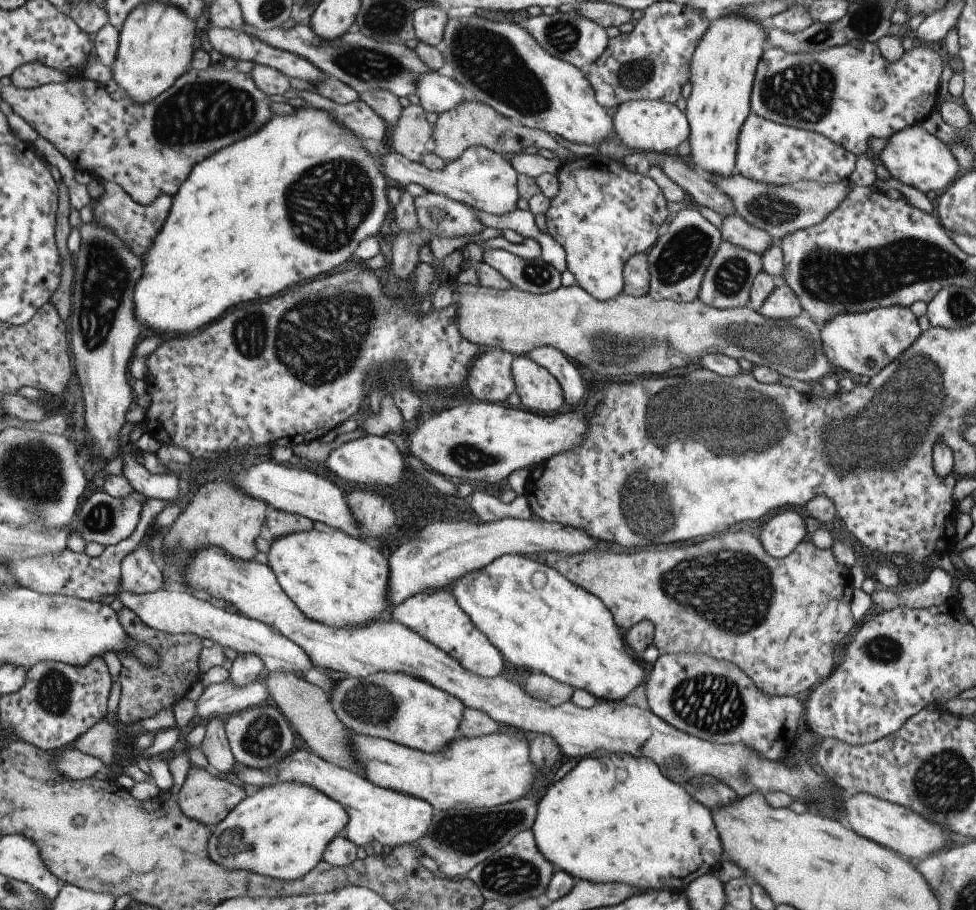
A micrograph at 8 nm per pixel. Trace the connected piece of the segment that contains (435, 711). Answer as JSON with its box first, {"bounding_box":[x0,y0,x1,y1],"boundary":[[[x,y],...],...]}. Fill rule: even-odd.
{"bounding_box":[328,671,465,753],"boundary":[[[385,671],[374,672],[359,678],[343,678],[336,682],[328,698],[337,720],[349,731],[396,742],[426,753],[440,751],[447,747],[448,743],[452,743],[453,739],[459,737],[458,724],[465,708],[460,700],[423,679],[405,673]]]}

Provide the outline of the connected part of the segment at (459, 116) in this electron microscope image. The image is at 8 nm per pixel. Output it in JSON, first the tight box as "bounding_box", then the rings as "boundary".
{"bounding_box":[432,97,575,164],"boundary":[[[468,97],[459,101],[452,109],[437,115],[437,121],[433,124],[432,140],[435,142],[434,155],[437,155],[445,162],[449,162],[459,158],[463,151],[469,147],[481,146],[489,147],[498,155],[504,157],[511,156],[513,153],[518,153],[526,146],[536,146],[538,149],[551,150],[557,155],[554,157],[559,164],[572,160],[575,155],[563,148],[559,142],[556,142],[553,137],[545,131],[539,129],[530,129],[523,126],[521,123],[514,122],[503,115],[500,115],[494,108],[488,104],[482,103]]]}

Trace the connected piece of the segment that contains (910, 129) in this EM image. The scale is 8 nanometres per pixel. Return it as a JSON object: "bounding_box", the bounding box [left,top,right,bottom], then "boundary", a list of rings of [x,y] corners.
{"bounding_box":[872,125,960,194],"boundary":[[[907,125],[887,137],[883,149],[872,158],[889,172],[891,178],[919,192],[934,191],[940,194],[960,174],[955,156],[942,141],[929,134],[921,125]]]}

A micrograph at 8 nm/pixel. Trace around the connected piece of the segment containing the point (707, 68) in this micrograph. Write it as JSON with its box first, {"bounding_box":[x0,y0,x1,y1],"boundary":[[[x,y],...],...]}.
{"bounding_box":[686,14,771,176],"boundary":[[[725,14],[711,20],[707,30],[699,39],[693,51],[690,62],[689,82],[691,93],[686,100],[686,116],[689,134],[688,142],[691,148],[687,161],[709,175],[727,176],[734,172],[734,156],[736,151],[736,140],[743,121],[750,113],[750,90],[752,80],[762,55],[764,43],[766,42],[766,28],[771,24],[764,20],[757,22],[743,14]]]}

